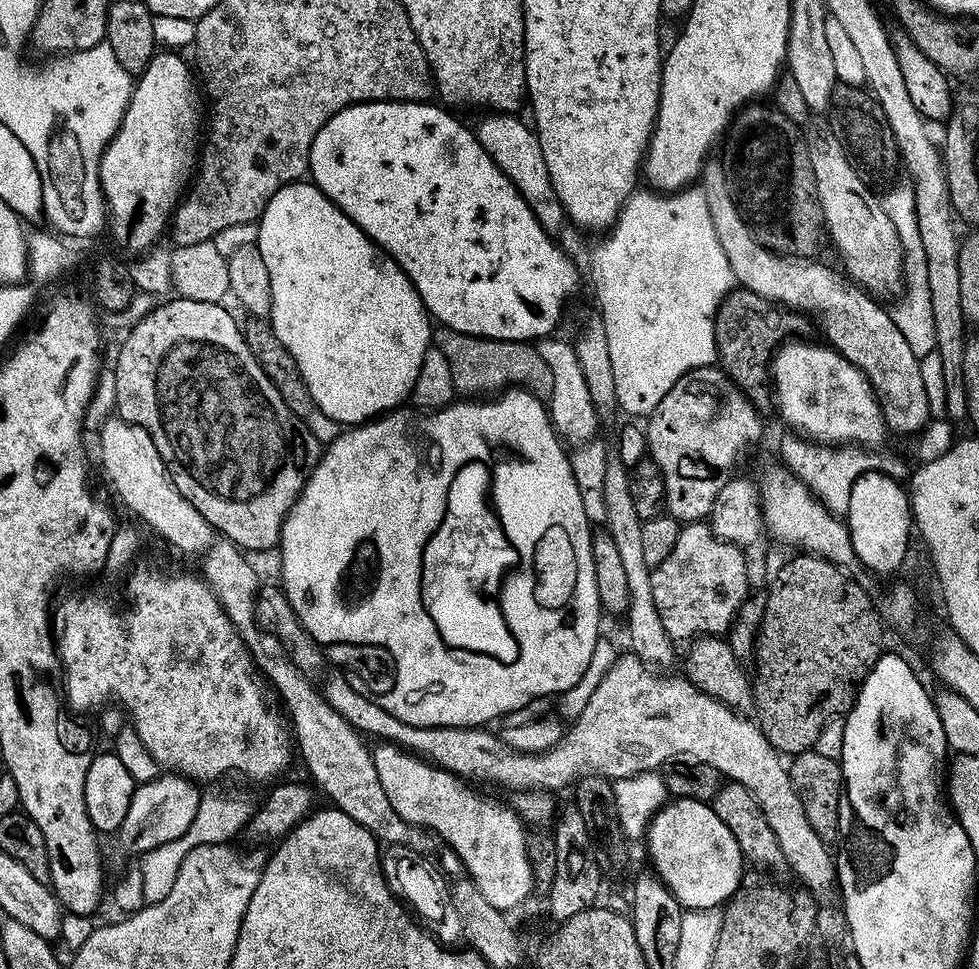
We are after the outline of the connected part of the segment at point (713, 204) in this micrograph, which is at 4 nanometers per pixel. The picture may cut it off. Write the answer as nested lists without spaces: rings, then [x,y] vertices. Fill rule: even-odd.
[[[712,163],[704,165],[702,191],[706,206],[710,206],[714,232],[718,234],[718,242],[730,262],[735,283],[797,314],[809,312],[812,316],[820,316],[823,339],[854,367],[863,370],[884,410],[884,423],[889,429],[893,433],[919,433],[930,420],[930,385],[922,382],[921,359],[910,350],[908,341],[895,325],[891,311],[887,307],[880,308],[881,301],[849,280],[847,275],[836,276],[834,269],[819,264],[819,259],[789,258],[764,248],[749,227],[749,221],[743,215],[740,217],[732,201],[732,192],[728,189],[729,173],[727,176],[722,165]]]

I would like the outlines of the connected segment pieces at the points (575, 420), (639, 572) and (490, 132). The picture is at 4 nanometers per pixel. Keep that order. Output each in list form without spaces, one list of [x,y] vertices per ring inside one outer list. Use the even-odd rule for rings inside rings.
[[[541,338],[534,344],[542,362],[546,362],[552,379],[552,390],[546,397],[546,407],[557,433],[569,445],[579,446],[588,443],[597,435],[596,427],[599,426],[601,417],[598,415],[596,403],[592,400],[586,378],[583,377],[582,366],[579,365],[578,354],[573,345],[569,341],[556,339]]]
[[[619,455],[608,456],[605,476],[606,531],[614,538],[614,546],[618,546],[622,563],[626,569],[626,579],[630,586],[630,606],[626,613],[628,620],[628,644],[641,662],[655,666],[660,670],[668,670],[672,664],[672,647],[674,641],[668,636],[666,627],[659,618],[654,606],[651,576],[653,569],[646,566],[646,558],[642,555],[642,521],[638,510],[634,510],[634,498],[630,487],[629,469],[620,461]]]
[[[487,113],[475,127],[479,144],[490,154],[495,164],[502,169],[512,184],[522,194],[539,224],[550,234],[556,234],[566,222],[566,213],[561,206],[557,192],[553,188],[552,179],[546,167],[542,146],[535,131],[513,113]]]

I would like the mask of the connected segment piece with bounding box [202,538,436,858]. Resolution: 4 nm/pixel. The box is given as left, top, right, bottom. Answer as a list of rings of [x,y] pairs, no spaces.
[[[219,539],[203,553],[202,576],[218,598],[222,610],[226,610],[230,622],[239,630],[244,645],[252,654],[253,665],[259,669],[269,685],[272,683],[276,687],[281,702],[288,707],[287,715],[290,717],[290,728],[298,745],[298,756],[299,759],[300,756],[304,759],[304,764],[312,775],[311,783],[318,784],[332,799],[329,801],[335,807],[354,818],[358,826],[370,830],[370,834],[375,836],[377,841],[385,845],[408,846],[425,858],[432,858],[432,848],[436,848],[436,844],[424,844],[424,836],[418,835],[419,827],[408,824],[396,813],[394,806],[390,806],[390,798],[386,798],[386,790],[382,790],[382,782],[378,782],[378,770],[374,770],[369,745],[363,744],[365,741],[361,733],[357,732],[350,722],[346,722],[346,718],[342,718],[342,714],[338,714],[338,710],[334,710],[334,706],[326,702],[319,687],[308,680],[302,670],[298,670],[298,666],[288,656],[286,646],[282,646],[282,642],[278,642],[274,634],[256,627],[254,606],[262,580],[261,577],[256,577],[256,572],[248,565],[247,558],[249,559],[232,541]]]

